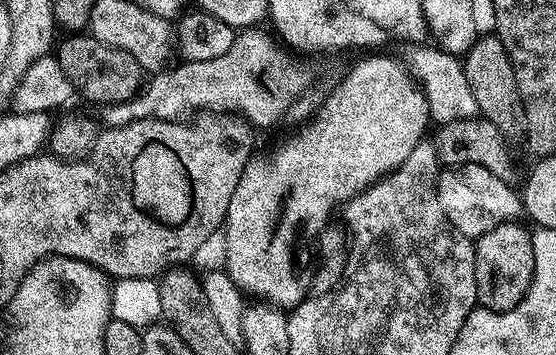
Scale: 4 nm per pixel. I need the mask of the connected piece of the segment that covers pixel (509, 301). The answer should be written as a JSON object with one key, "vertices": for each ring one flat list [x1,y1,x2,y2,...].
{"vertices":[[518,221,502,222,473,242,478,305,484,310,492,310,495,314,517,308,517,304,521,304,521,300,529,292,533,280,535,261,532,231,519,225]]}

